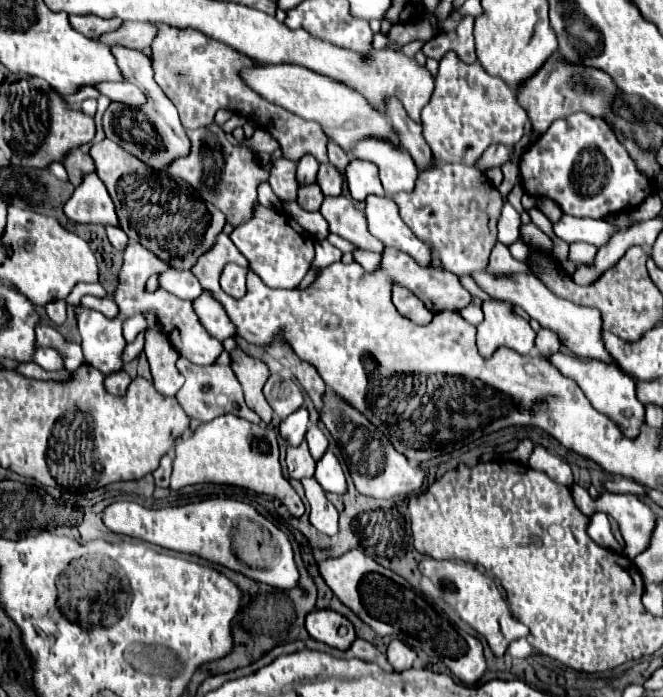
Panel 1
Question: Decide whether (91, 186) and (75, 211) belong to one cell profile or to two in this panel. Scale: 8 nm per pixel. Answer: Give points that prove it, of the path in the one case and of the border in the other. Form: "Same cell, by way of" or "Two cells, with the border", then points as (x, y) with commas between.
Same cell, by way of (73, 206)

